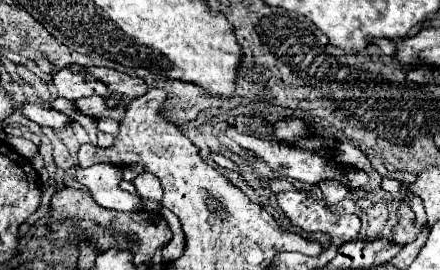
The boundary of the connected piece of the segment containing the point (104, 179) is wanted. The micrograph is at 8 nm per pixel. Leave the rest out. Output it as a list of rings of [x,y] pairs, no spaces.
[[[96,163],[88,169],[78,167],[74,171],[74,181],[82,183],[92,199],[104,207],[104,209],[114,209],[114,211],[138,211],[140,209],[140,197],[130,195],[128,191],[120,189],[120,181],[122,181],[122,169],[118,169],[116,165],[108,165],[108,163]]]

